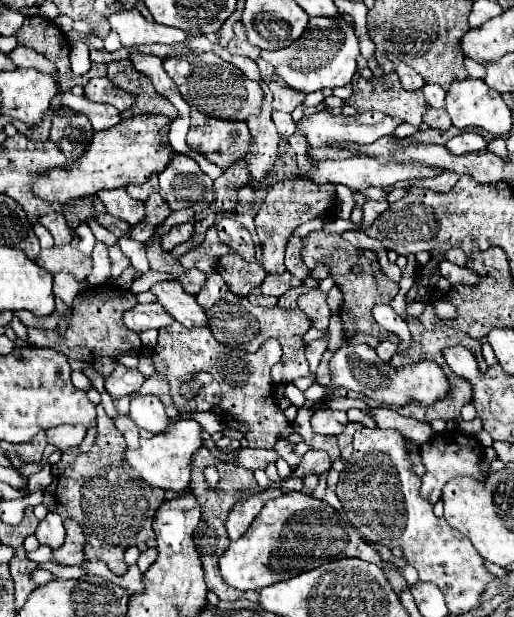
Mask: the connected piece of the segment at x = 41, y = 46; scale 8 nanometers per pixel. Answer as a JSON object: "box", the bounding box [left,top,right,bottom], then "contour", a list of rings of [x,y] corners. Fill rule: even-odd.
{"box":[16,16,106,96],"contour":[[[28,16],[24,18],[22,28],[16,32],[16,40],[20,46],[34,48],[38,54],[46,56],[58,70],[58,96],[64,90],[70,90],[74,84],[84,87],[86,82],[94,77],[106,76],[104,64],[92,64],[89,72],[83,76],[74,77],[70,70],[70,42],[64,36],[64,32],[52,24],[50,20],[44,20],[40,16]]]}

